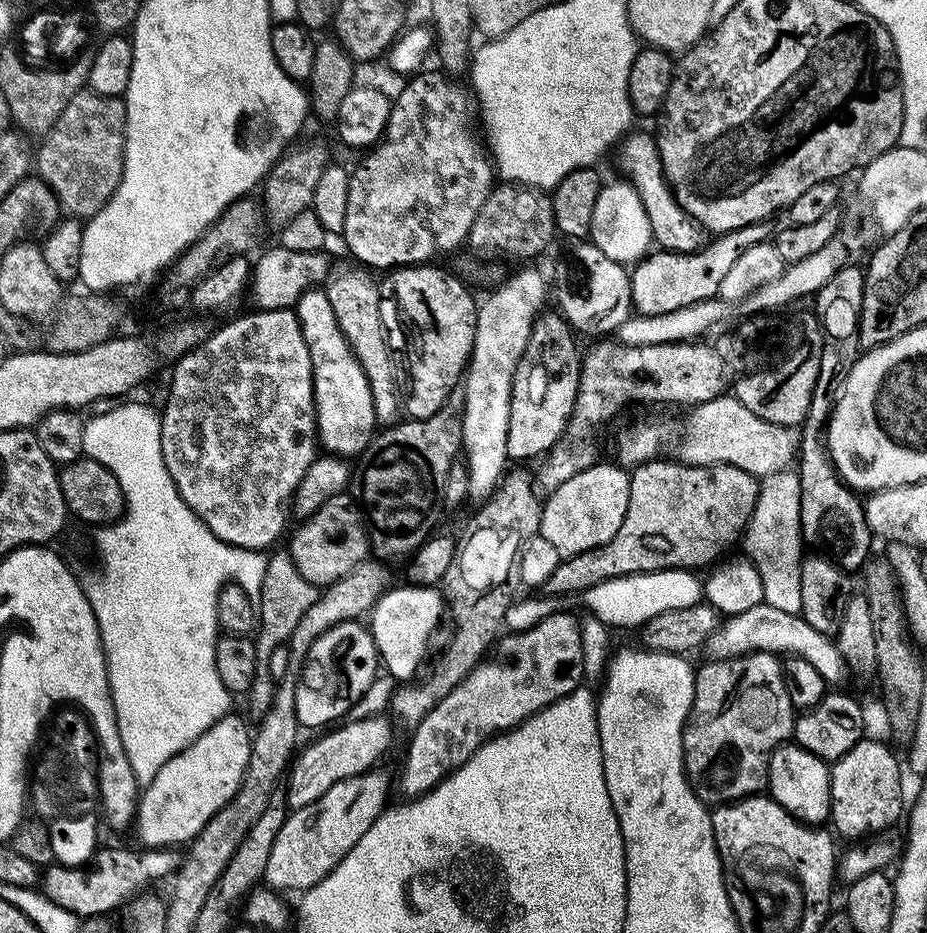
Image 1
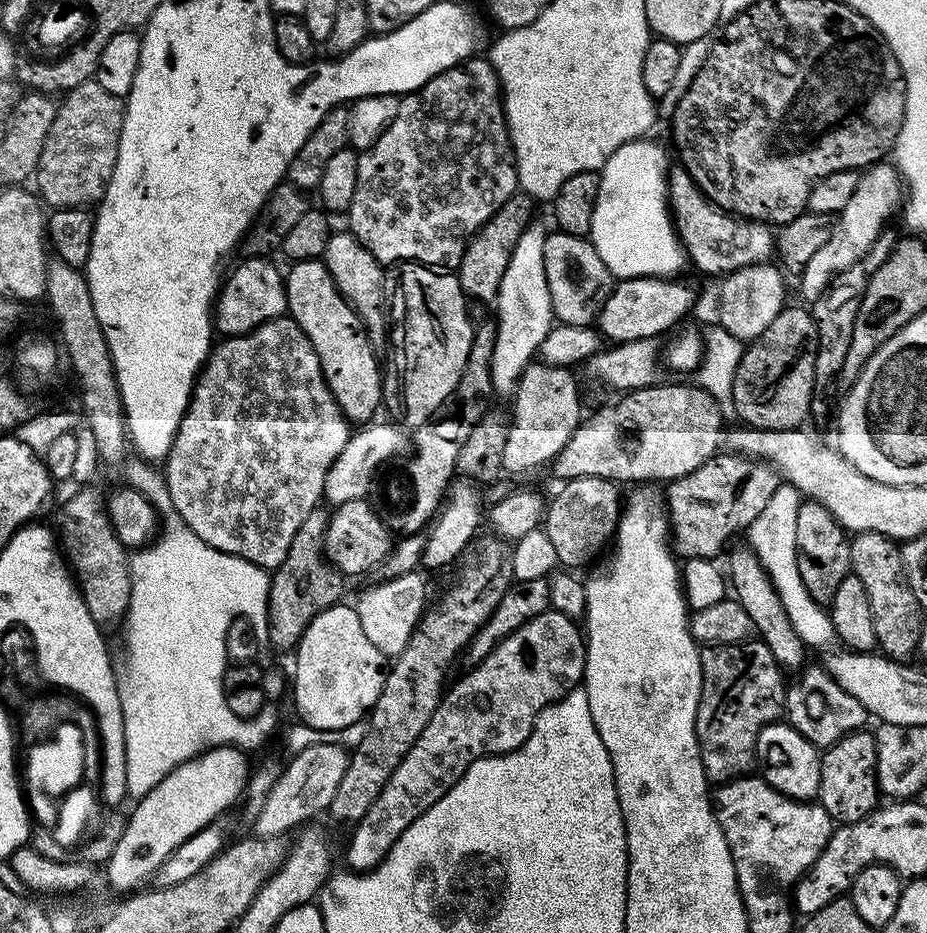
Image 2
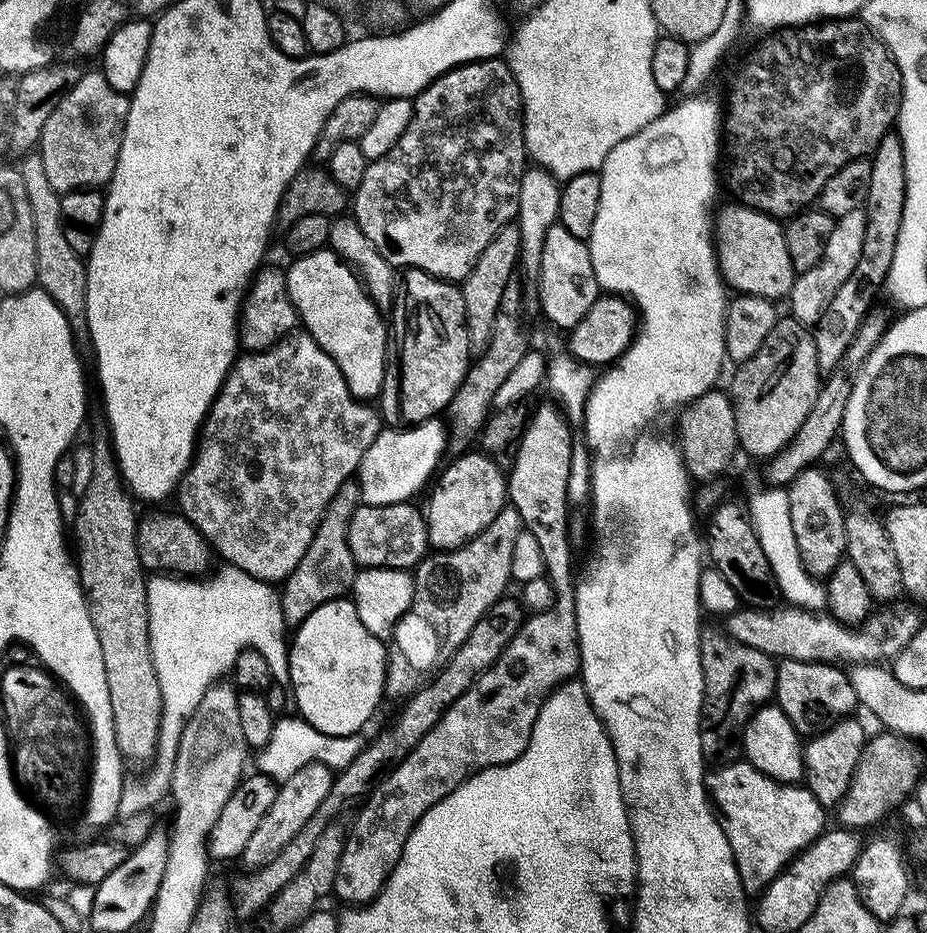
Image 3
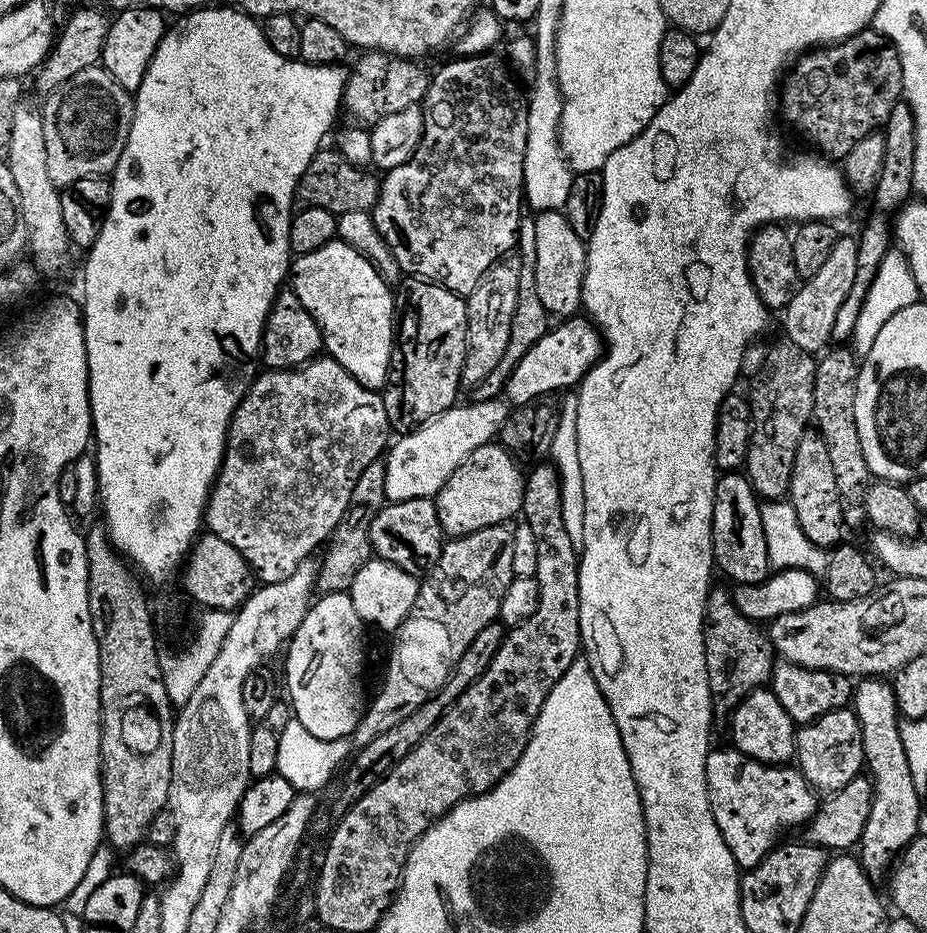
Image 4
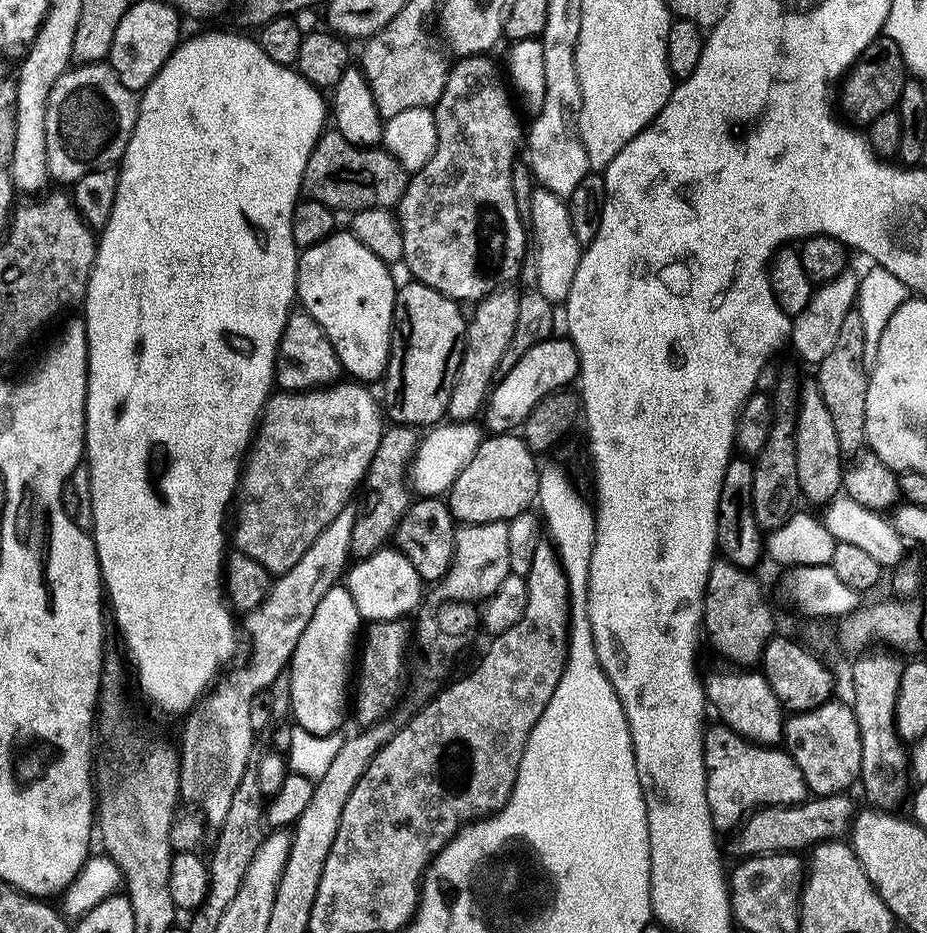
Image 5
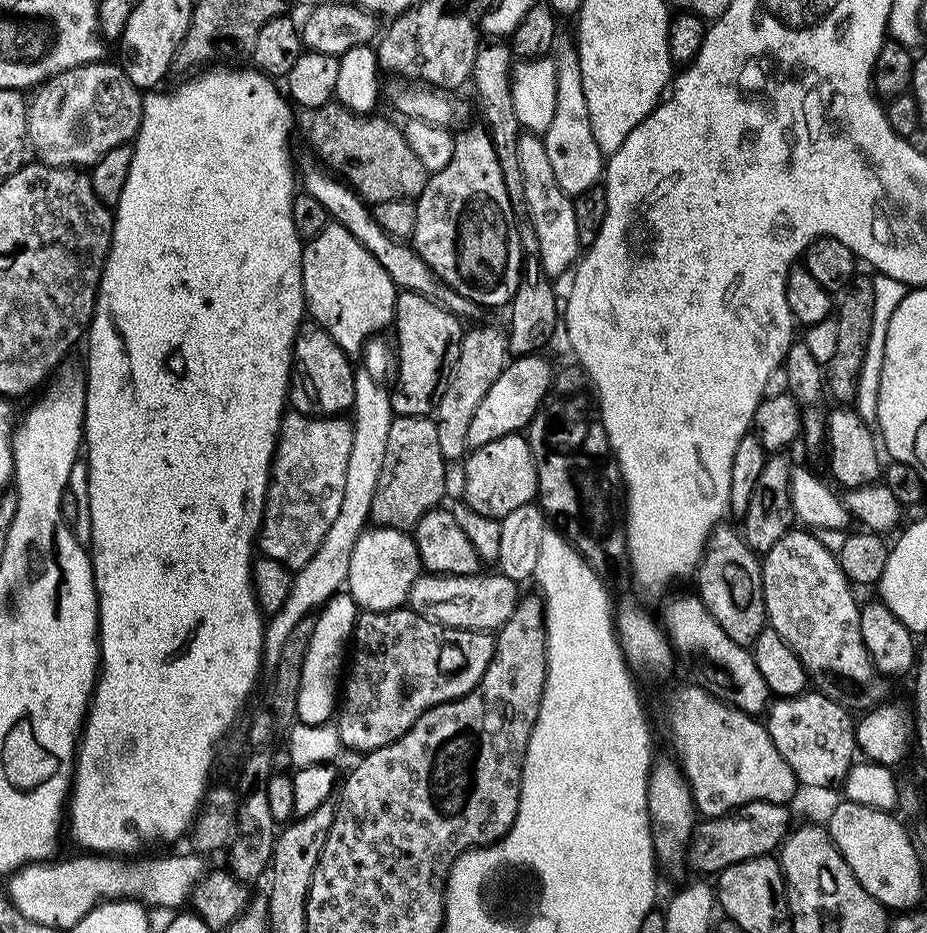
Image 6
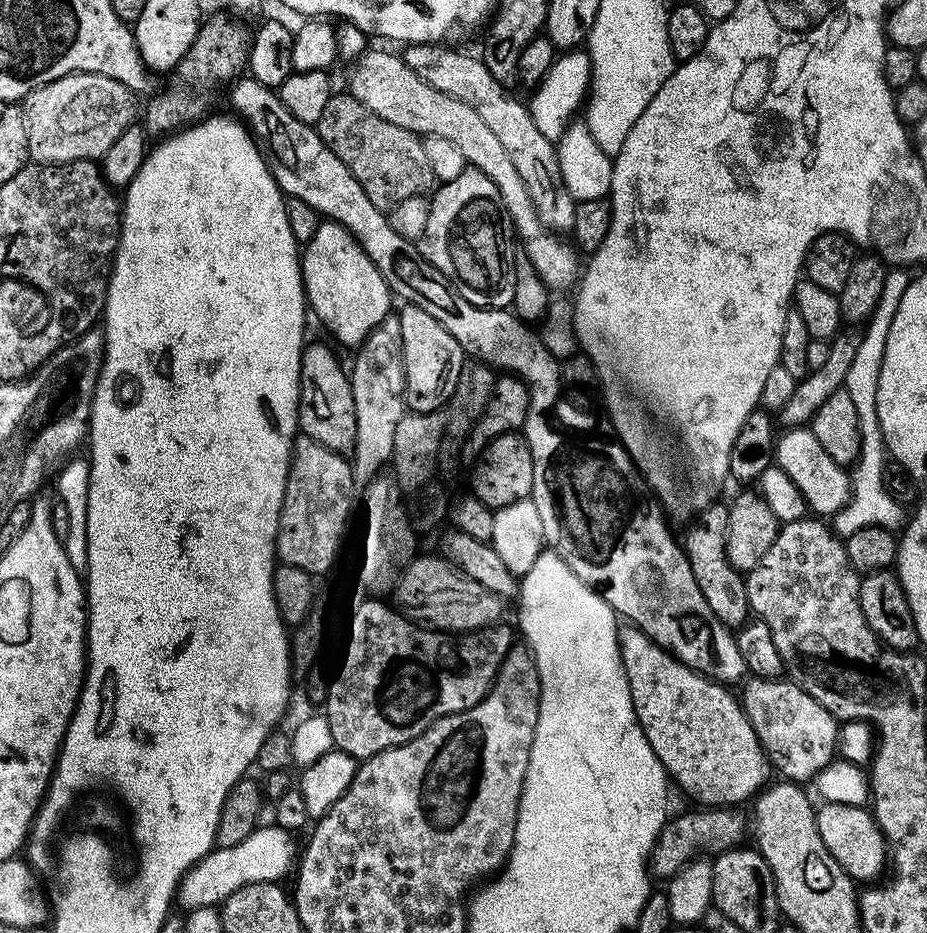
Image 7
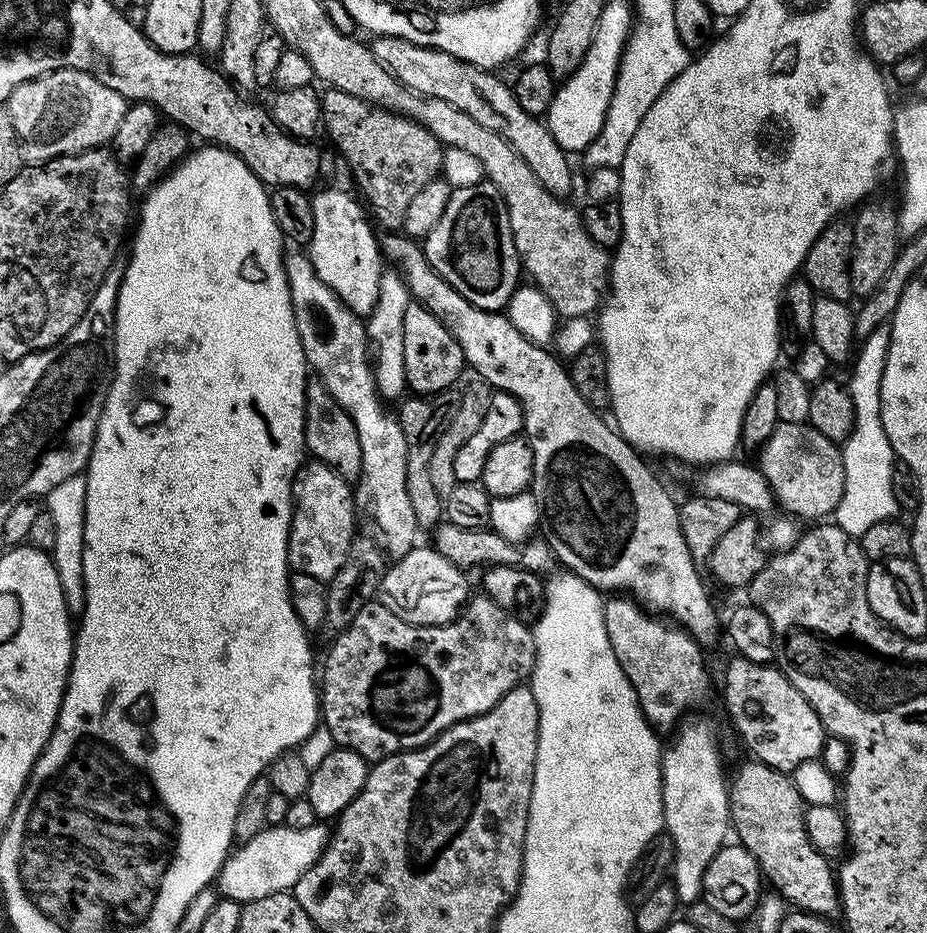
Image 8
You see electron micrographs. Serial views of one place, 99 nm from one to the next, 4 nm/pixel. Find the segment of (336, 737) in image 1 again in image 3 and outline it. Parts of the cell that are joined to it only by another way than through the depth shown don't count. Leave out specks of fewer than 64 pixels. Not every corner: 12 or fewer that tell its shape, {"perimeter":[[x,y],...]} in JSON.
{"perimeter":[[311,763],[277,787],[246,842],[249,869],[273,860],[330,794],[333,769]]}

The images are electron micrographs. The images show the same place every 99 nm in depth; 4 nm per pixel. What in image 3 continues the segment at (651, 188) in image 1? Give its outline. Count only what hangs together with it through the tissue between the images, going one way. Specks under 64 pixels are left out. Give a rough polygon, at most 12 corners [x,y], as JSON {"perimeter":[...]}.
{"perimeter":[[743,202],[714,224],[729,289],[780,302],[797,277],[784,224]]}

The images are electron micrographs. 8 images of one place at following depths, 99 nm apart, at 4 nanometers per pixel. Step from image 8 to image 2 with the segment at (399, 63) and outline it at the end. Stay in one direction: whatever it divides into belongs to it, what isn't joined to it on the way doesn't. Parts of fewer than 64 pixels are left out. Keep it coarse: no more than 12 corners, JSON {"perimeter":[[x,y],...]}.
{"perimeter":[[549,231],[555,319],[591,325],[614,283],[591,239]]}

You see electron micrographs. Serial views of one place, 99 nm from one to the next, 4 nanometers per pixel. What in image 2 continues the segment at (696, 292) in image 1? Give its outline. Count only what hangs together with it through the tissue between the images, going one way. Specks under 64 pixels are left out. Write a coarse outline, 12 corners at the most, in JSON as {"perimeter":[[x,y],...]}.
{"perimeter":[[680,278],[617,279],[598,317],[610,341],[668,332],[696,300]]}

